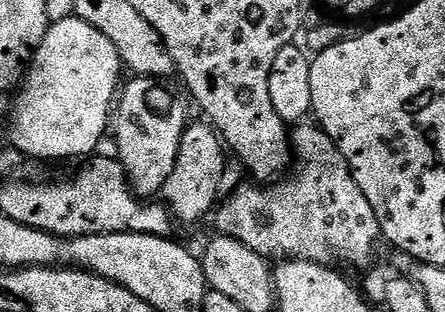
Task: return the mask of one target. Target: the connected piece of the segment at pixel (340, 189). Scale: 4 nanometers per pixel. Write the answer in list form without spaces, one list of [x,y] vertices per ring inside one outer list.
[[[295,125],[292,130],[292,173],[273,184],[250,184],[254,186],[240,187],[226,203],[223,201],[217,207],[217,233],[240,240],[261,258],[275,258],[275,263],[278,264],[293,260],[315,262],[329,267],[335,264],[339,267],[355,266],[356,269],[362,270],[365,266],[373,264],[374,257],[378,254],[378,242],[383,241],[378,217],[376,212],[372,212],[372,204],[368,204],[368,196],[360,192],[360,184],[356,184],[340,148],[322,131],[321,126],[306,125]]]

